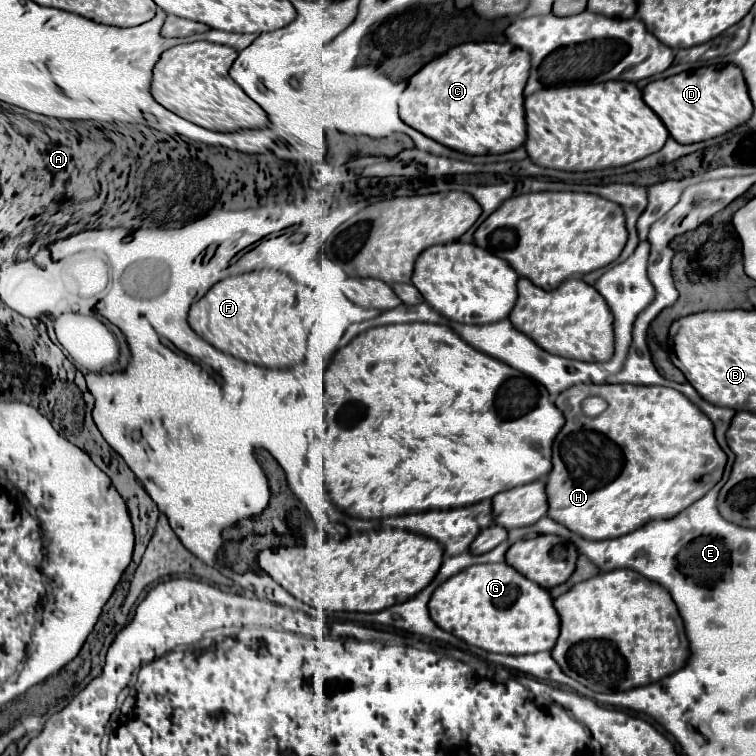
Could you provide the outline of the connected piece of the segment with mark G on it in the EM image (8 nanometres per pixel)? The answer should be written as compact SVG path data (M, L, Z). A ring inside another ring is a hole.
M506 562L476 564L448 578L442 586L434 590L428 602L428 612L438 628L454 634L456 638L472 646L478 646L494 654L534 654L542 650L552 650L558 638L558 630L560 630L560 618L552 606L552 598L548 590L542 590L538 584L524 578L520 572L510 568Z

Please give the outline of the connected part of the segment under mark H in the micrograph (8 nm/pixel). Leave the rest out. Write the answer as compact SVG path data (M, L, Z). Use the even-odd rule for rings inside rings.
M576 384L556 398L556 406L566 414L566 424L554 442L556 464L546 480L546 516L580 538L610 540L624 536L650 520L672 518L702 498L722 478L726 454L714 438L712 422L674 388L634 384ZM590 396L604 398L608 408L598 416L586 416L580 410L580 402Z

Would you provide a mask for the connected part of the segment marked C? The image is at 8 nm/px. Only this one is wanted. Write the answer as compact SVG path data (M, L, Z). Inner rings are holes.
M468 42L450 48L446 54L434 58L420 68L410 80L398 100L400 118L414 130L434 138L436 142L464 152L464 154L498 154L520 148L526 140L524 122L524 86L530 70L530 54L510 44Z

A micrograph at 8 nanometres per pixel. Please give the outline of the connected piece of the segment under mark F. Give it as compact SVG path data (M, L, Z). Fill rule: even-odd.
M260 270L214 284L204 298L192 304L188 324L224 354L266 368L290 368L304 360L308 332L314 324L312 310L314 298L308 286L276 270Z

